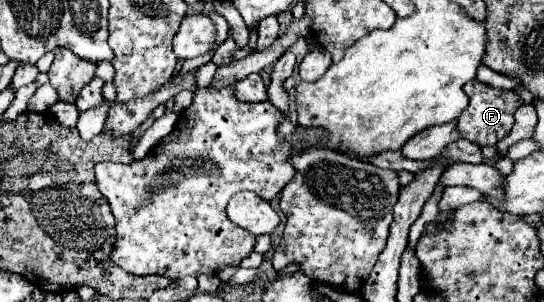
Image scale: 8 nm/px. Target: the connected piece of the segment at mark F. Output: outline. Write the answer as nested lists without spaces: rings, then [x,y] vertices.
[[[472,80],[464,86],[466,96],[470,98],[468,108],[458,118],[458,130],[462,136],[478,146],[494,146],[498,140],[508,136],[512,124],[514,124],[514,112],[522,104],[522,100],[512,90],[494,90],[478,80]]]

